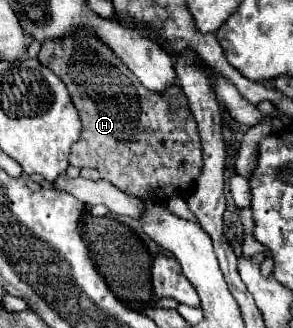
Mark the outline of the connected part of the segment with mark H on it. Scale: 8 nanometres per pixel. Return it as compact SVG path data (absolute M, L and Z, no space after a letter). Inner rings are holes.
M76 29L62 41L44 41L38 59L66 83L80 113L82 133L72 145L70 165L96 169L102 179L132 197L146 197L152 189L168 201L174 193L184 195L194 185L202 171L202 147L180 87L172 85L166 95L154 95L88 29Z

